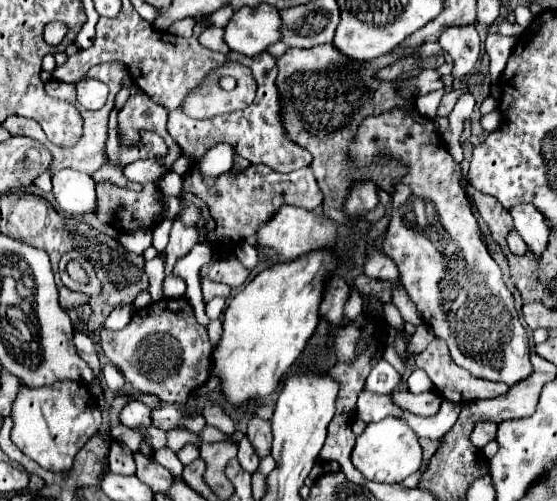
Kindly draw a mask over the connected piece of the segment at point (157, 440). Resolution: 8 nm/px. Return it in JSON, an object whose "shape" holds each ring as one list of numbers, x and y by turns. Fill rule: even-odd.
{"shape":[[147,427,147,429,137,429,141,435,151,435,151,443,155,449,167,447,167,431,159,431,157,427]]}

